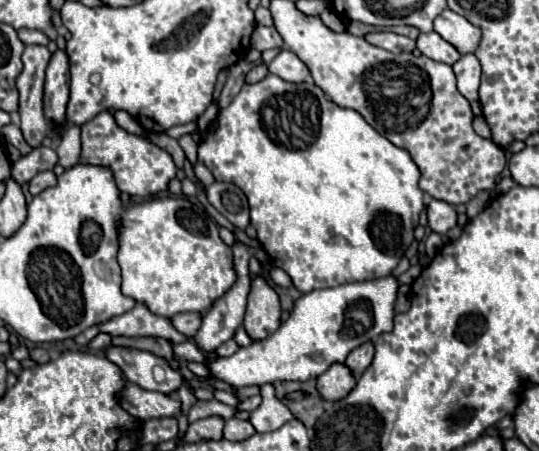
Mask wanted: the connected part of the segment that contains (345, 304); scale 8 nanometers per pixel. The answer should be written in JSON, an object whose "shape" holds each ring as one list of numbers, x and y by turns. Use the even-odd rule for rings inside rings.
{"shape":[[394,276,386,278,376,278,376,280,366,280,366,282,352,282,352,284,342,284,336,288,322,288,322,290,312,290,304,294,302,298,296,300,294,310,282,326,270,334,262,342,252,342,248,348,240,348,232,356,216,356,210,358,204,354,204,364,208,366,208,372,212,378,218,378,226,384,232,384,236,388,252,386,252,384,266,384,266,382,278,382,278,380,310,380,318,378,322,372,326,372,334,362,344,362,348,352,358,348,360,344,374,340,382,332,392,330,392,320,394,320,394,302,398,294,398,282],[314,354,322,354,322,360,312,360]]}

